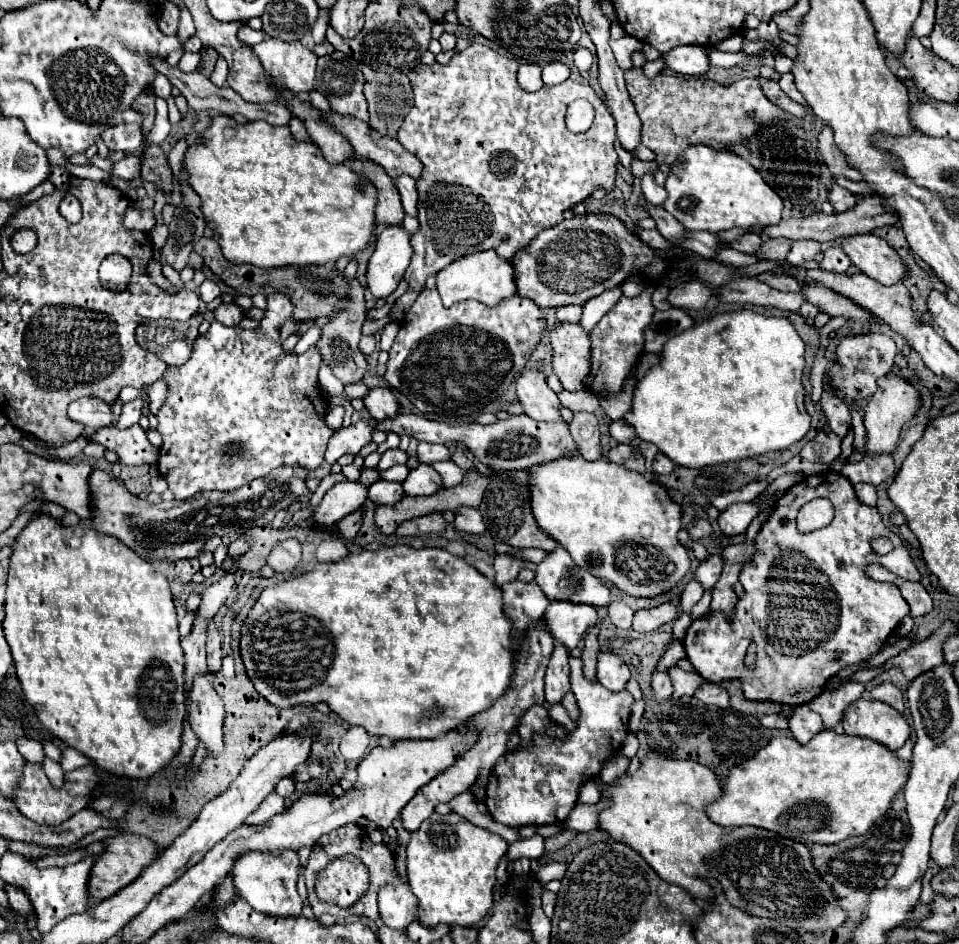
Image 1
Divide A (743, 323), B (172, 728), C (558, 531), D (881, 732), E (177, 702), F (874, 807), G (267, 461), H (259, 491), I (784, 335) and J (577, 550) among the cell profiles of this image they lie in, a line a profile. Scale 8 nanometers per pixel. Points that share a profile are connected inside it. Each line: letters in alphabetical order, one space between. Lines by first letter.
A I
B E
C J
D
F
G
H

